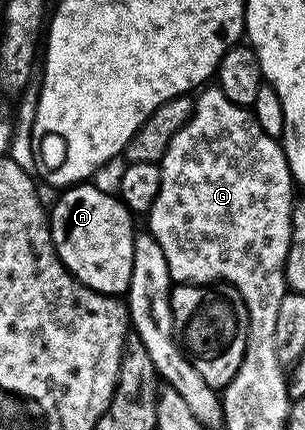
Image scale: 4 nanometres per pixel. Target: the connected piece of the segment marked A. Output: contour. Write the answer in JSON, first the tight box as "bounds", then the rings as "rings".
{"bounds":[48,184,135,296],"rings":[[[79,184],[61,191],[62,199],[48,214],[50,239],[73,278],[96,293],[122,296],[129,291],[132,280],[135,219],[121,198],[90,185],[94,184]]]}

